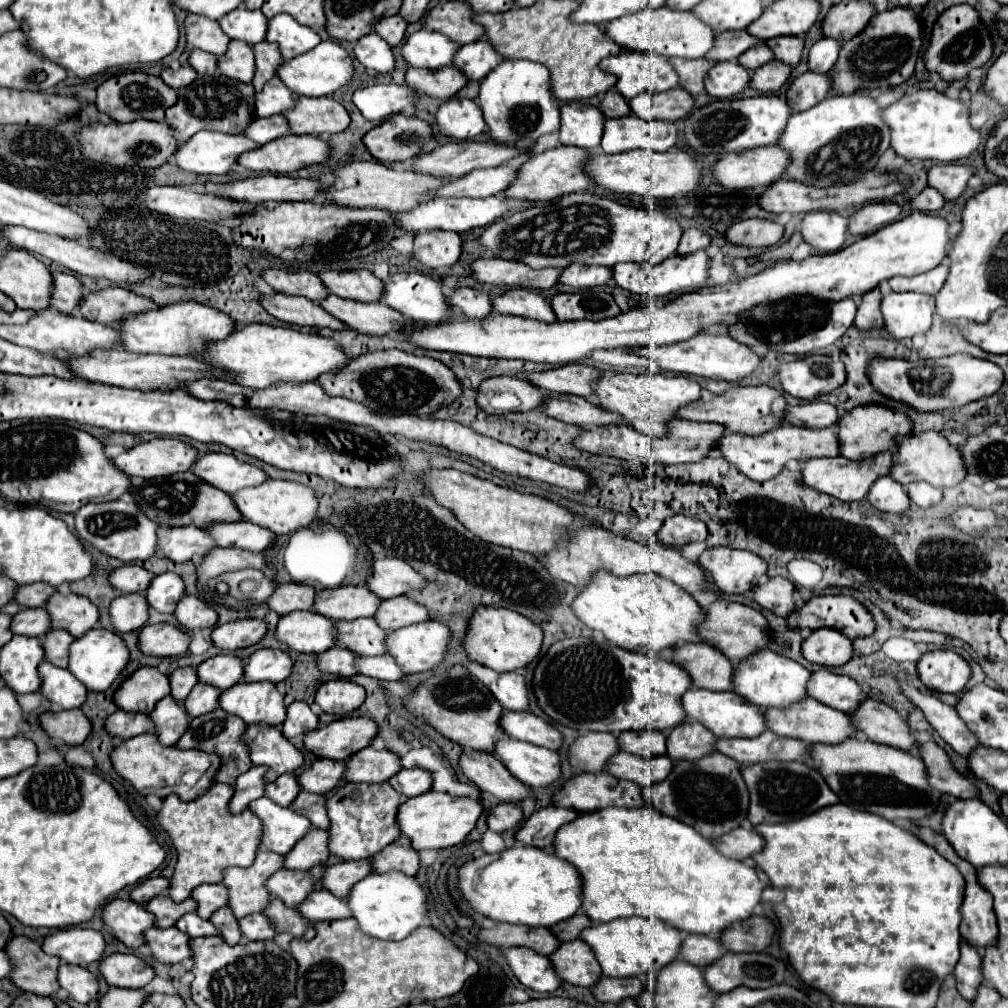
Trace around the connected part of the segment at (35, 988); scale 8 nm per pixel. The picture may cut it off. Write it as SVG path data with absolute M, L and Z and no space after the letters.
M13 936L5 944L5 952L9 960L13 962L9 980L21 992L31 992L37 996L51 996L59 990L57 968L61 960L41 952L39 942L25 936Z

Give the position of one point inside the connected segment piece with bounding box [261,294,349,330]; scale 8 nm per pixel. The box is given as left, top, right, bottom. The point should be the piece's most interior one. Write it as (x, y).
(300, 311)

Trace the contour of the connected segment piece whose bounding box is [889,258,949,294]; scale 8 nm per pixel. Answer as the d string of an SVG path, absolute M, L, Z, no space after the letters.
M945 258L939 266L935 266L933 270L919 274L919 276L911 276L911 278L891 278L889 286L893 292L921 292L921 294L937 294L941 290L941 286L947 280L947 272L949 272L949 260Z

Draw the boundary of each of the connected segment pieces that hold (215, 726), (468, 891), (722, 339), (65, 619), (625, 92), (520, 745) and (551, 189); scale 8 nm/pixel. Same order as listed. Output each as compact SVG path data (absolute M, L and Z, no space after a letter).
M217 708L209 714L203 714L203 716L197 716L191 720L187 732L181 736L181 740L175 744L177 748L181 750L189 750L189 748L195 748L195 750L203 750L203 752L213 752L213 754L219 754L221 756L221 768L219 772L213 776L215 782L225 782L229 786L235 784L235 778L243 772L247 772L251 768L251 760L249 760L249 754L245 750L245 744L241 742L241 734L245 732L245 724L241 720L237 720L237 716L229 716L225 710Z
M513 846L499 854L483 854L465 862L457 870L457 890L485 918L529 928L549 928L571 918L581 906L581 878L577 870L555 854L533 846Z
M701 334L681 344L671 344L663 348L637 348L633 352L647 356L647 358L655 358L661 370L693 374L693 376L703 376L703 378L713 378L713 380L727 380L727 382L735 382L735 380L741 380L753 374L763 360L757 352L737 342L729 334Z
M55 592L43 606L51 618L53 628L67 630L71 636L81 636L87 628L99 622L97 608L83 596Z
M621 50L615 56L603 58L599 68L617 76L615 88L625 100L641 92L665 92L677 86L677 72L673 72L665 56Z
M503 736L495 744L495 756L525 786L549 786L561 778L559 756L553 750Z
M557 146L551 150L545 150L541 154L533 154L525 164L519 166L515 182L503 192L507 198L515 200L531 200L531 202L547 202L553 198L559 198L569 192L585 192L587 186L593 182L583 172L583 160L589 158L589 152L581 148L569 148L569 146Z

